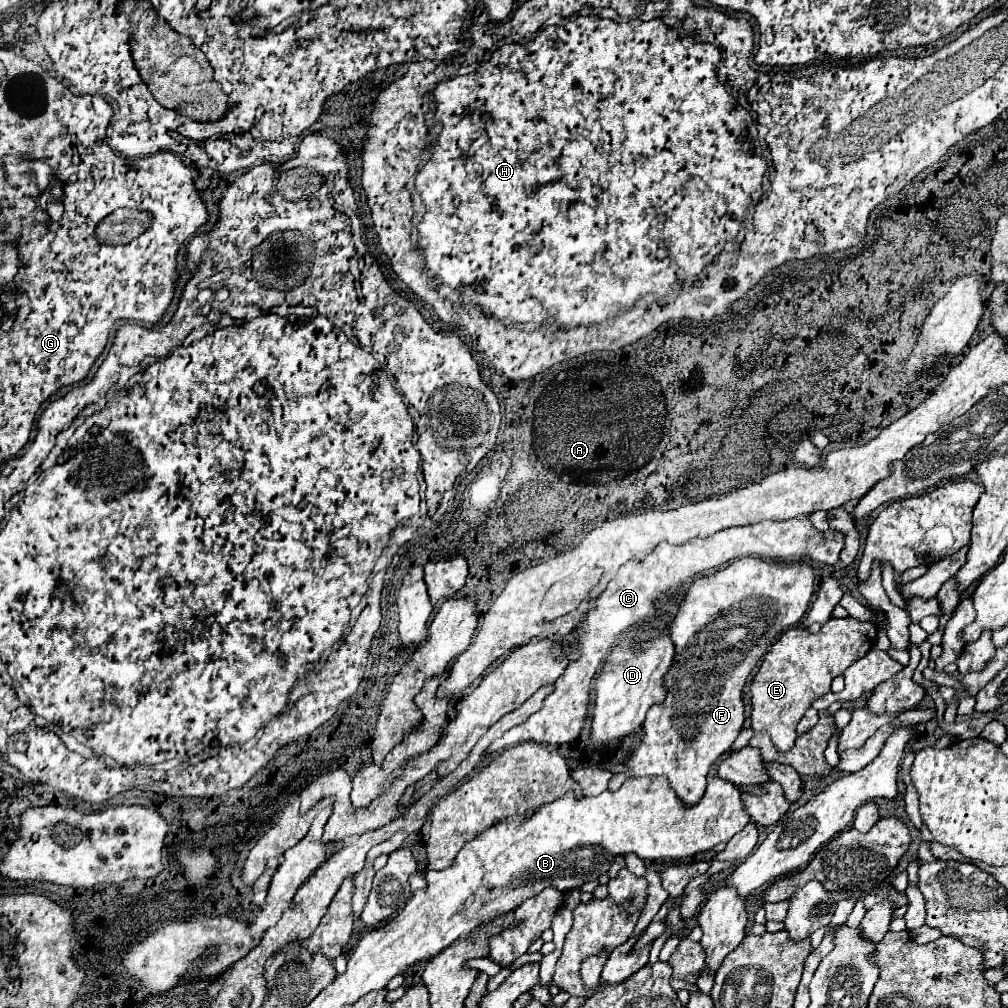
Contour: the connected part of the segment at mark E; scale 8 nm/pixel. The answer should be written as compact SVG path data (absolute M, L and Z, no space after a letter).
M853 617L831 619L819 633L793 627L763 657L763 663L751 683L751 727L755 733L767 731L779 751L789 751L797 739L797 723L811 703L831 691L831 681L839 677L851 663L861 659L877 639L877 625L857 621Z

